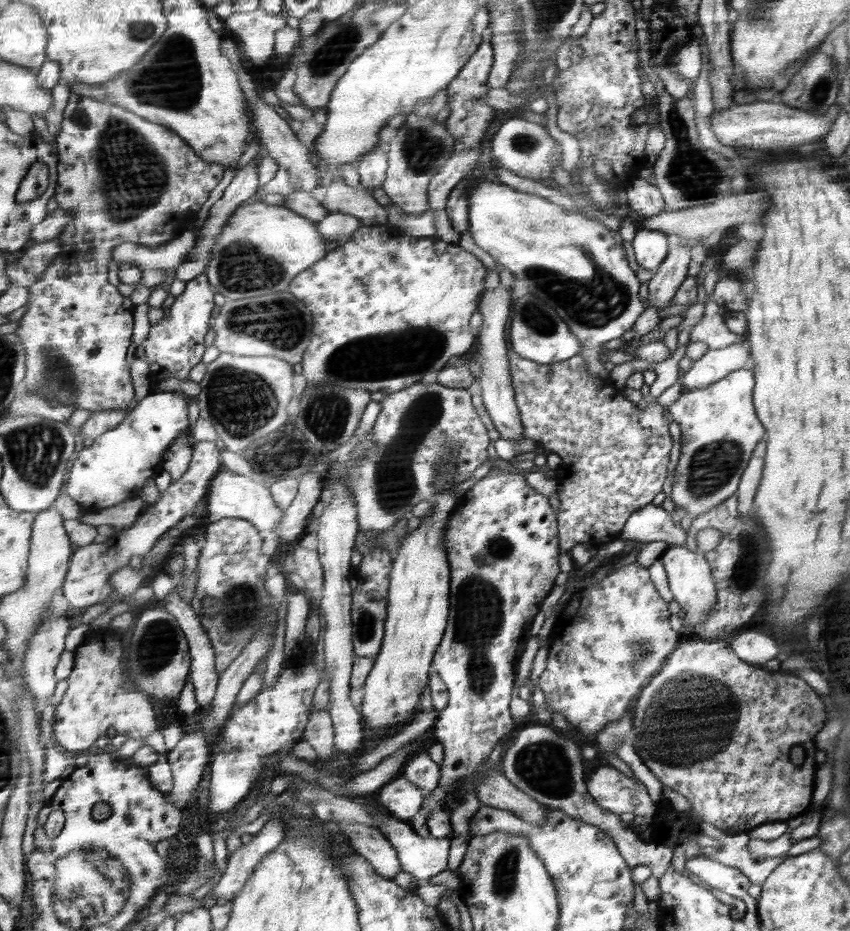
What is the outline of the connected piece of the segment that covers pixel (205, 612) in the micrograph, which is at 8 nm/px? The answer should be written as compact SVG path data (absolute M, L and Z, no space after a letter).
M228 518L207 524L207 538L199 558L200 574L194 598L190 598L202 627L214 642L217 670L220 674L234 664L245 646L257 636L263 622L273 609L272 595L266 592L266 566L271 556L260 552L262 538L252 523L240 518Z

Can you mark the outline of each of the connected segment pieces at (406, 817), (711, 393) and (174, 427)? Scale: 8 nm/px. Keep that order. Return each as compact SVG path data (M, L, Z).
M400 775L380 789L378 802L390 816L409 822L421 810L424 797L423 789Z
M749 365L730 372L706 388L684 392L667 407L671 420L679 425L682 432L676 466L677 484L672 486L670 496L676 509L683 507L693 520L716 509L716 506L737 493L752 450L766 434L753 405L754 388L756 375Z
M153 391L138 402L120 426L98 437L93 445L81 451L70 467L66 492L84 508L85 515L140 498L146 484L166 471L166 454L189 428L190 410L182 394Z

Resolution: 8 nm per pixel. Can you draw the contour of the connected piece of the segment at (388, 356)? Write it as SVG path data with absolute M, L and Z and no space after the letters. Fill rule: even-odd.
M386 224L360 225L350 239L339 246L335 245L330 254L310 266L304 272L293 278L288 291L302 299L307 307L313 311L316 324L312 344L305 351L305 360L302 361L302 376L306 378L307 386L338 386L340 389L367 390L370 392L382 391L388 393L398 392L417 384L426 372L438 372L444 369L450 358L464 355L464 352L474 344L474 334L470 334L470 316L476 310L476 302L481 302L482 288L484 288L486 268L480 258L474 258L472 253L464 252L459 244L448 244L442 239L432 237L390 236L386 238Z

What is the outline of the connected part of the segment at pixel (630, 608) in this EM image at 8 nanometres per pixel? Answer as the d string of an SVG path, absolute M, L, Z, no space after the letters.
M638 562L615 569L598 584L584 586L576 596L556 613L547 665L538 678L538 687L543 690L553 714L562 713L575 730L581 729L586 738L593 739L598 729L625 716L632 696L650 682L648 678L673 654L678 634L668 622L668 602L658 594L648 568Z

